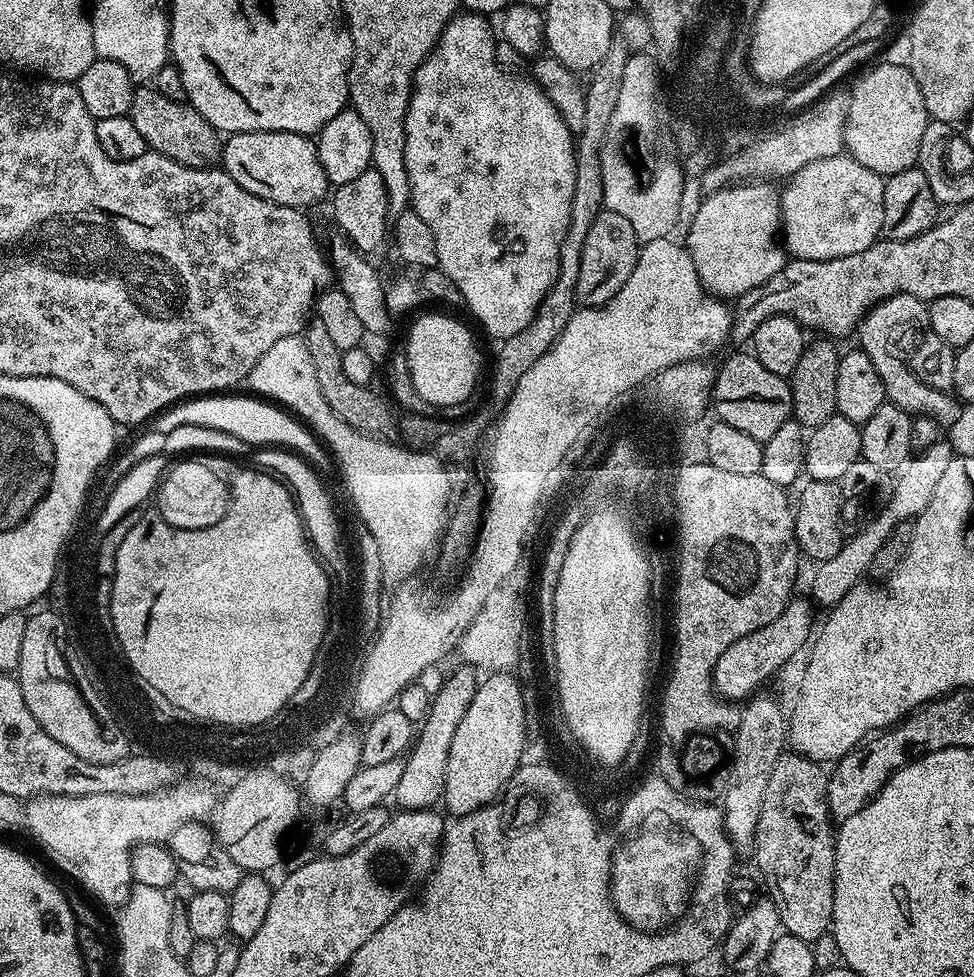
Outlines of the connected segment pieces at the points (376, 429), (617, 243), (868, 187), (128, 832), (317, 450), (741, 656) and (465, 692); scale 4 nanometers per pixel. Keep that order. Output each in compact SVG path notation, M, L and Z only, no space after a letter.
M309 319L302 335L310 350L310 362L314 362L314 375L318 378L322 398L326 398L330 410L334 410L334 414L338 414L342 422L369 436L379 437L391 424L393 427L394 416L392 420L387 402L378 393L371 392L373 390L371 387L355 384L350 382L350 378L346 378L346 370L342 370L344 353L338 346L334 346L326 326L322 326L322 322L318 319Z
M603 211L594 218L594 226L590 226L590 234L586 234L586 242L582 246L582 266L578 266L578 290L576 302L580 308L600 308L630 278L630 270L634 270L634 262L641 250L641 242L634 234L630 222L622 218L622 214Z
M847 154L822 158L818 162L810 162L810 166L802 166L802 170L795 172L780 192L782 244L787 255L797 260L833 260L858 254L875 244L884 231L884 182L885 177L874 174L874 170L866 170L862 162Z
M177 790L167 794L159 792L148 792L145 796L127 796L126 794L86 794L85 796L33 796L24 805L24 813L26 814L27 831L32 831L32 836L38 843L44 847L44 852L72 879L87 895L92 895L94 899L101 900L104 904L109 904L113 910L119 909L126 901L128 895L132 892L134 881L132 878L132 850L137 844L158 844L161 842L171 841L172 835L176 833L178 828L183 824L193 822L204 822L217 811L218 804L214 797L209 797L202 790Z
M202 394L181 401L157 415L156 430L160 433L169 433L180 426L206 426L207 429L222 430L223 433L242 438L250 446L288 449L314 465L319 471L325 472L324 470L331 469L331 455L319 442L319 439L297 417L294 417L283 407L265 399L232 395L236 394Z
M793 598L784 607L782 614L774 618L774 622L754 630L754 634L746 634L746 638L738 638L738 642L734 642L734 646L730 646L726 654L718 658L712 671L712 687L715 688L717 696L729 702L747 701L749 697L759 693L765 687L763 684L787 660L794 659L800 651L803 653L814 636L812 608L814 609L814 604L811 599Z
M460 666L457 672L452 672L445 678L444 685L440 689L435 689L428 715L415 733L414 743L404 760L402 778L394 793L394 800L400 803L401 809L417 812L423 808L435 809L441 803L446 786L446 766L450 758L450 742L454 742L458 722L462 722L462 717L465 716L474 698L477 683L477 673L471 667Z

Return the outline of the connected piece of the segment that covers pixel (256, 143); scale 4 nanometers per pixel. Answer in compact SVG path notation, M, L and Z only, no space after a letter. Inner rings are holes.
M233 132L222 144L222 168L223 171L230 174L230 178L234 178L234 182L238 182L238 186L242 186L242 190L250 190L250 194L258 194L258 198L266 198L270 202L281 204L282 206L308 210L311 204L318 203L324 195L325 199L330 192L330 185L326 178L326 170L322 170L322 162L318 162L316 141L313 137L303 136L302 134L294 134L293 132Z

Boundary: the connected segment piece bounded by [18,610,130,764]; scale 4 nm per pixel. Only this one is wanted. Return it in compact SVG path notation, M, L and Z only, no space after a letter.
M51 610L43 611L33 611L28 616L18 669L22 698L26 698L30 714L38 718L38 726L42 726L42 730L46 730L46 734L50 734L54 742L62 742L66 750L78 754L78 758L86 758L86 762L109 764L123 760L130 752L127 744L129 741L119 738L116 741L105 742L100 735L95 720L92 720L84 704L81 704L72 685L67 685L67 675L60 667L60 652L56 652L56 636L60 636L60 629L63 628L62 618Z

